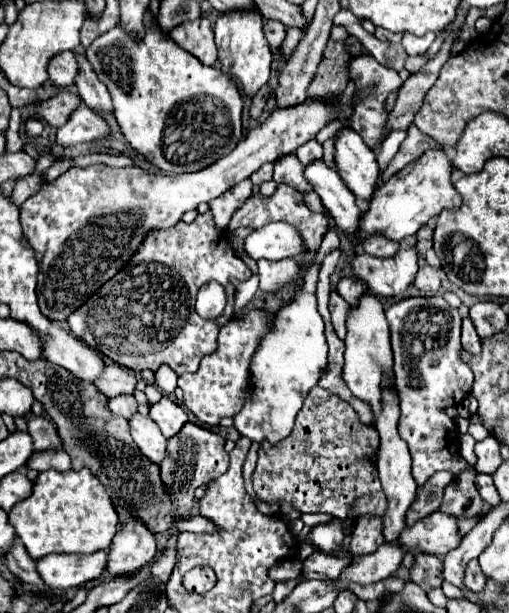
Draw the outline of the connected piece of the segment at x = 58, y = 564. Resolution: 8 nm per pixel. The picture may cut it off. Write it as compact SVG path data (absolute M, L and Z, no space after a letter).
M94 552L90 556L74 554L50 554L36 560L36 570L46 586L52 590L66 590L82 586L102 574L106 568L106 552Z

